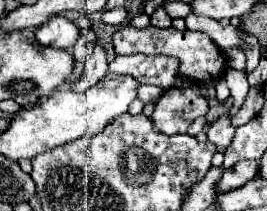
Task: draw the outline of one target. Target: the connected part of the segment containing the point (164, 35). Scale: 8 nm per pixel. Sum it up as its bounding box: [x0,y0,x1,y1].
[112,26,226,82]

